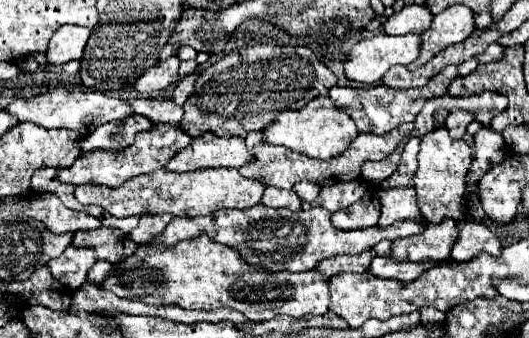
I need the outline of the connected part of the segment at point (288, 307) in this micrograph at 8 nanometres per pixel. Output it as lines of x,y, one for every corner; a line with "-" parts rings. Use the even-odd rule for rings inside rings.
199,235
189,241
181,241
173,249
161,249
157,245
143,245
143,251
135,251
133,257
115,265
113,273
101,283
103,291
111,291
117,297
127,297
133,301
143,301
151,305
179,305
183,309
211,311
217,307
231,307
241,311
249,321
267,321
277,315
289,315
301,319
305,315
327,315
329,313
329,279
319,275
319,271
307,273
267,273
245,263
245,259
233,247
219,245
207,235

